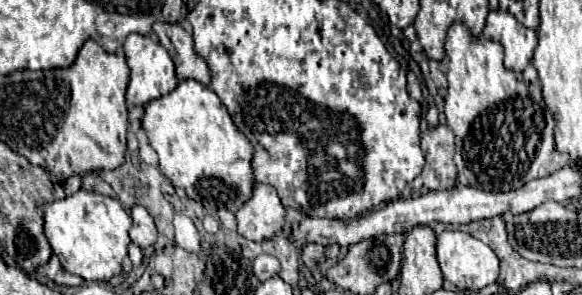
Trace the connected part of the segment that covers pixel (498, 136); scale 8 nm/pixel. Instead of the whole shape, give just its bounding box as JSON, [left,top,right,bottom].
[446,24,566,192]

